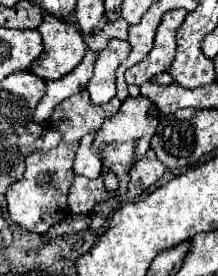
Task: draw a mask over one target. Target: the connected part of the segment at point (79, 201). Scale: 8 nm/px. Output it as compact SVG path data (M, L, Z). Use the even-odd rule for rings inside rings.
M101 176L97 180L75 178L67 196L68 207L74 214L89 214L97 202L107 198L107 190L103 188Z

